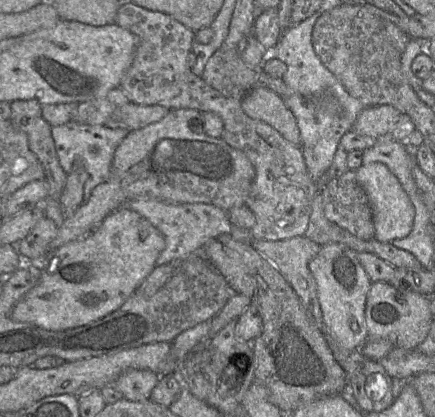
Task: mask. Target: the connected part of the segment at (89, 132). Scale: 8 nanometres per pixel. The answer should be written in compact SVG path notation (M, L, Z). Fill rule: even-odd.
M75 121L52 127L56 153L65 173L68 175L79 167L83 167L87 172L84 201L89 199L96 186L111 177L114 153L128 134L129 131L126 129L112 129L106 125L87 125Z

